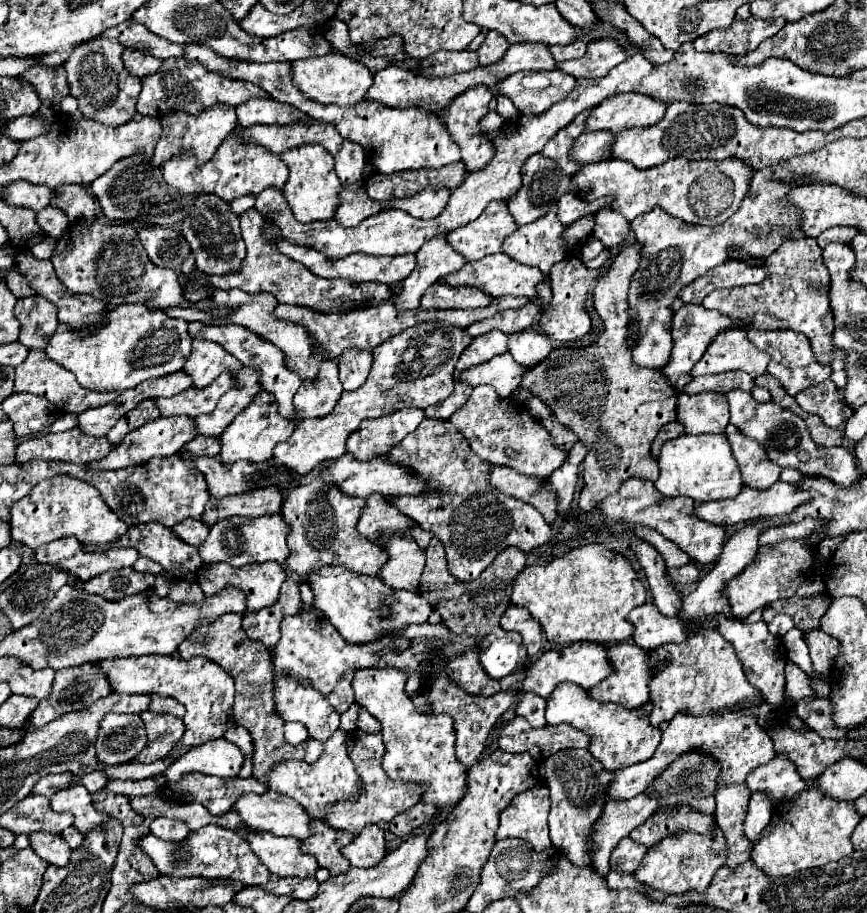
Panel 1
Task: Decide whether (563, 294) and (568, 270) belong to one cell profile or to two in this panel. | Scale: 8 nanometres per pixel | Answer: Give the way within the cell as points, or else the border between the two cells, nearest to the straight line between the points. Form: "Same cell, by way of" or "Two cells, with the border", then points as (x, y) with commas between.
Same cell, by way of (566, 282)

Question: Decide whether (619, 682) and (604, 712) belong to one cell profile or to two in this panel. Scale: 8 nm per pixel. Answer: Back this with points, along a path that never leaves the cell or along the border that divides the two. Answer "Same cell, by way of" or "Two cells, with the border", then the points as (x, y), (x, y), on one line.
Two cells, with the border (588, 690), (590, 697), (596, 701), (612, 702), (628, 709), (637, 709)

